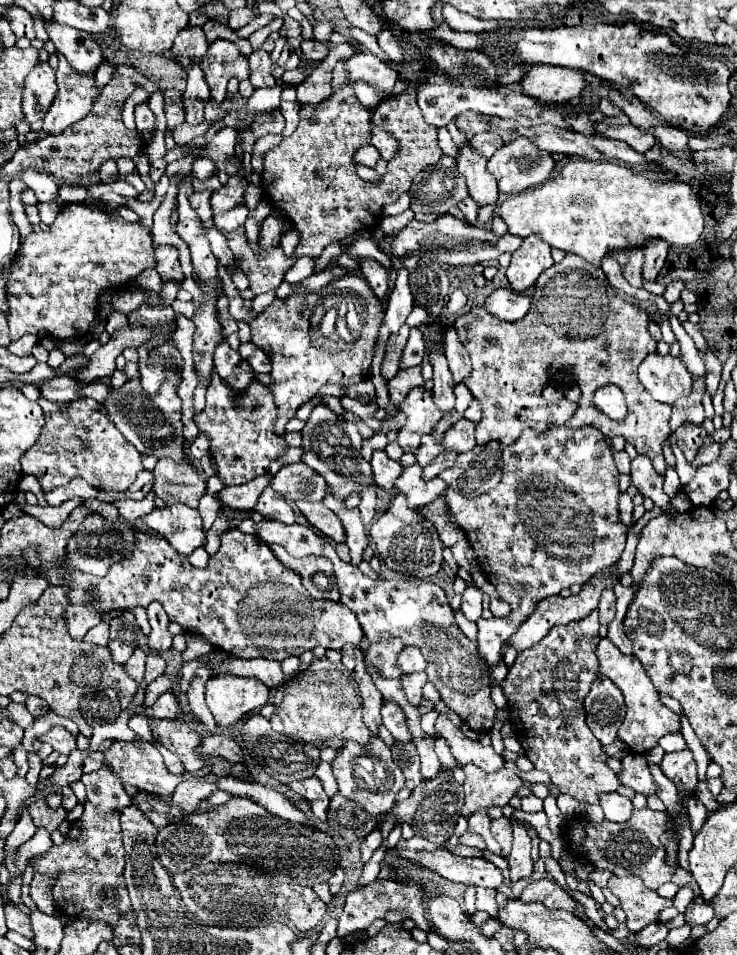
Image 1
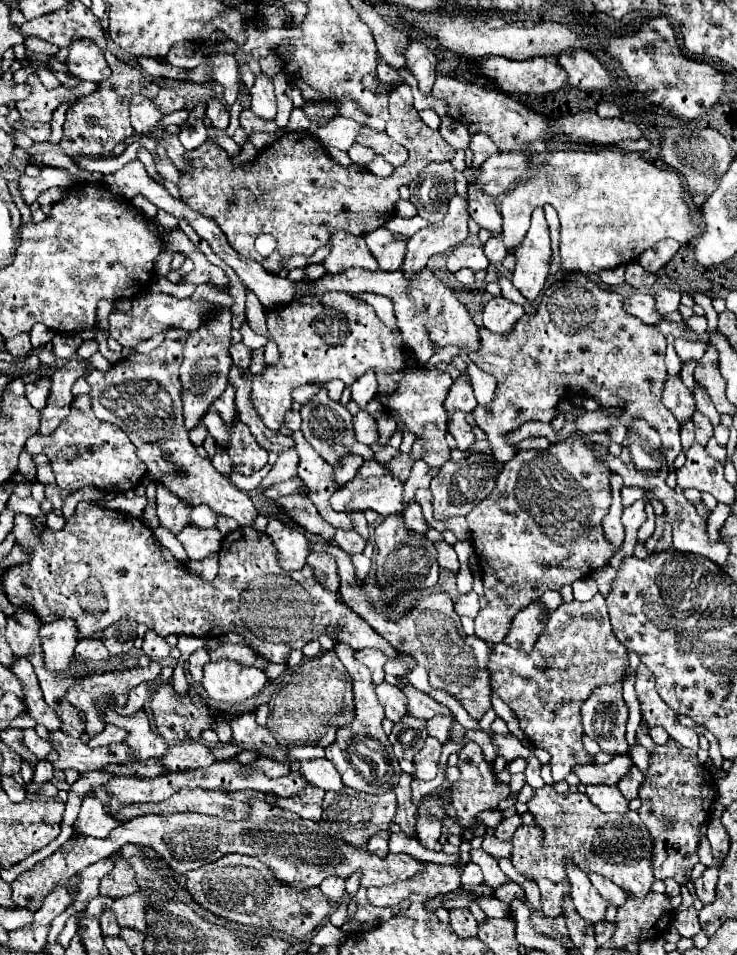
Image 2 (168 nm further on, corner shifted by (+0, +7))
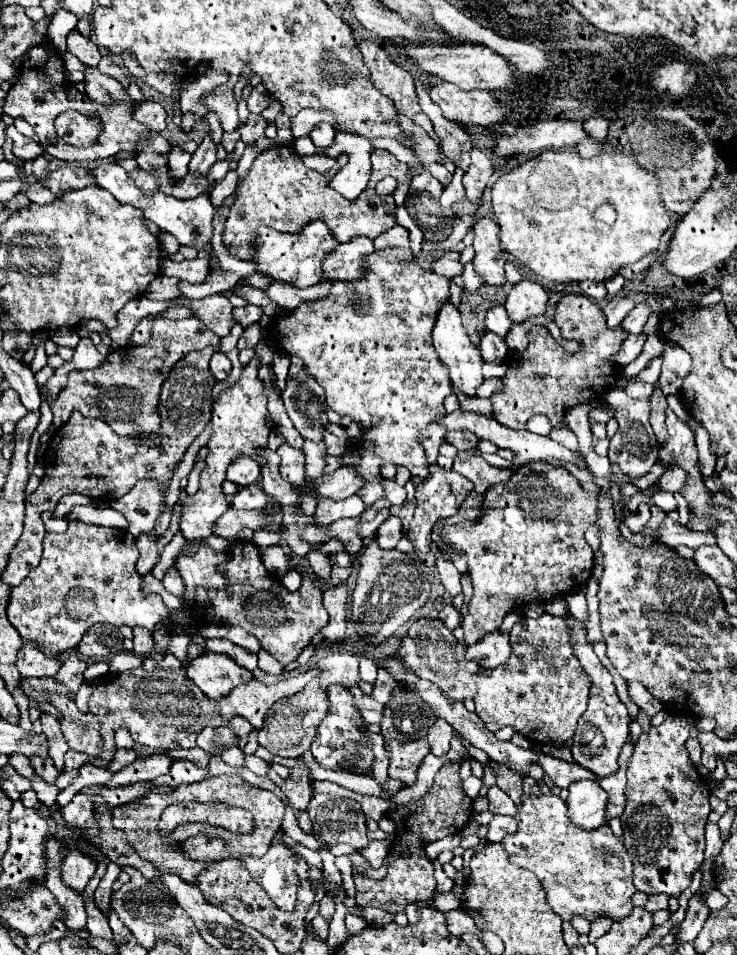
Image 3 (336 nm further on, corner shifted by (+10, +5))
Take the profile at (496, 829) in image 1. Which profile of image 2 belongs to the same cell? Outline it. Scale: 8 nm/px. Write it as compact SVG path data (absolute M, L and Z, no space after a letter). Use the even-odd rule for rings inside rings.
M512 815L512 817L504 819L504 821L500 821L500 825L496 827L496 837L498 837L498 839L504 839L504 841L510 841L512 835L514 835L514 831L516 831L520 825L522 825L520 815Z

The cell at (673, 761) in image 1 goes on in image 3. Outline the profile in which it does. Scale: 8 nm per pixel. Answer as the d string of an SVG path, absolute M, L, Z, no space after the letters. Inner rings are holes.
M672 713L662 725L658 725L658 727L650 727L648 733L642 733L642 735L638 737L638 741L636 741L634 755L632 755L630 763L628 763L626 809L624 809L624 813L622 813L624 845L626 845L626 849L628 849L630 857L632 857L632 863L634 863L634 885L636 885L638 891L644 891L644 893L648 893L648 895L650 895L650 893L668 893L668 895L672 895L672 897L678 897L678 895L690 885L694 871L696 871L696 869L702 865L702 861L704 861L704 847L706 847L706 843L704 843L704 825L706 825L706 821L708 821L708 813L710 813L710 803L708 803L710 787L704 787L704 785L706 785L704 779L698 775L694 763L690 761L690 757L688 757L688 753L686 753L684 743L686 743L686 739L688 739L690 727L688 727L686 723L682 723L682 721L690 721L690 717L688 717L688 715L682 715L682 713Z

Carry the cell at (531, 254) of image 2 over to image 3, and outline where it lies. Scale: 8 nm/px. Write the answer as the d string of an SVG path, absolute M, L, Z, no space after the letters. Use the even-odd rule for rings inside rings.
M522 279L520 283L512 285L504 307L510 315L510 321L520 323L532 315L544 313L546 301L548 301L548 291L542 285Z

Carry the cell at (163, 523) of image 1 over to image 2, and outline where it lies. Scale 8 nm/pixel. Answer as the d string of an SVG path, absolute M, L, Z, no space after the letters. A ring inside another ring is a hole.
M186 525L184 531L178 535L178 541L186 549L188 559L202 561L220 551L222 535L216 529L198 529L194 525Z

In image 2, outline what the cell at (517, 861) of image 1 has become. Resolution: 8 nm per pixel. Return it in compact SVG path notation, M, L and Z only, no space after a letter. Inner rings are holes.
M550 785L536 789L528 801L528 811L534 815L534 825L522 825L514 837L512 865L518 873L534 875L542 893L542 911L548 917L562 913L562 899L570 895L570 879L564 869L564 859L572 859L582 871L602 875L616 883L622 891L630 893L638 903L650 893L652 879L652 837L640 825L636 811L624 815L604 815L592 807L590 799L580 791L558 795Z

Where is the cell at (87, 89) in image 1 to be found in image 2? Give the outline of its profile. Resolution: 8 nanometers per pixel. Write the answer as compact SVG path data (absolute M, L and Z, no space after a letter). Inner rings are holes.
M20 119L20 121L12 123L10 127L16 129L16 131L26 133L26 135L28 135L32 141L36 141L36 143L50 141L50 125L48 125L48 123L46 123L46 125L36 125L36 123L28 123L28 121Z

